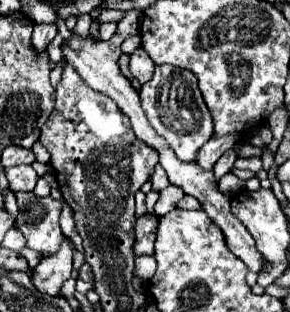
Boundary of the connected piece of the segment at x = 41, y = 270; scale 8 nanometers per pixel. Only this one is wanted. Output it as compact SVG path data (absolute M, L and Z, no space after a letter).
M65 238L65 242L61 244L61 250L57 254L53 254L49 258L41 258L41 262L35 266L35 270L31 274L33 286L41 294L59 296L63 282L71 276L71 270L73 270L71 256L73 256L73 242L69 238Z

